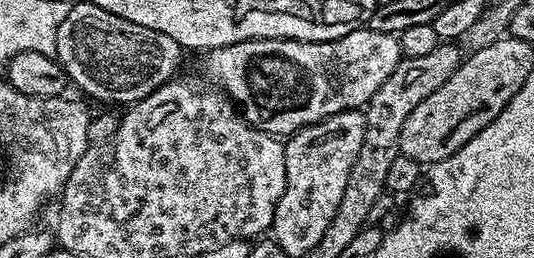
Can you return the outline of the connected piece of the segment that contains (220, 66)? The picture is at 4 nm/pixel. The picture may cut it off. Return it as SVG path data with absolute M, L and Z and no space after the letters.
M359 26L352 29L348 34L344 34L335 40L241 40L235 44L224 45L222 48L213 49L209 53L210 56L206 60L206 64L210 67L210 76L218 83L217 87L230 97L231 101L240 109L242 119L249 122L253 128L259 128L262 132L266 132L269 136L279 138L289 138L301 128L307 128L309 124L320 122L324 118L328 118L332 114L340 114L346 112L350 108L361 109L370 103L372 94L376 94L376 90L380 90L380 86L390 77L392 70L396 70L398 61L403 59L402 47L398 45L398 37L392 31L377 32L371 26Z

